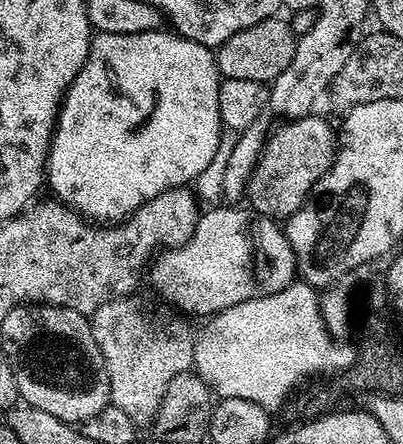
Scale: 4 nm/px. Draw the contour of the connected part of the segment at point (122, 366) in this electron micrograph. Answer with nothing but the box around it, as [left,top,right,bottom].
[91,296,195,427]

